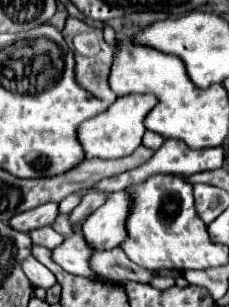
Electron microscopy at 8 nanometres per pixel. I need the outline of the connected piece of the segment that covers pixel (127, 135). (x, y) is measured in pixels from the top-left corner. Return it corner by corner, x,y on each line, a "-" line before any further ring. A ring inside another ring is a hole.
129,94
123,98
117,98
105,112
81,122
81,128
77,128
79,140
81,140
81,148
85,152
85,158
101,158
101,160
115,160
115,158
125,158
129,154
133,154
133,150
137,146
141,146
141,138
145,132
143,120
149,114
149,110
153,108
153,102
157,102
157,98
149,96
149,94

